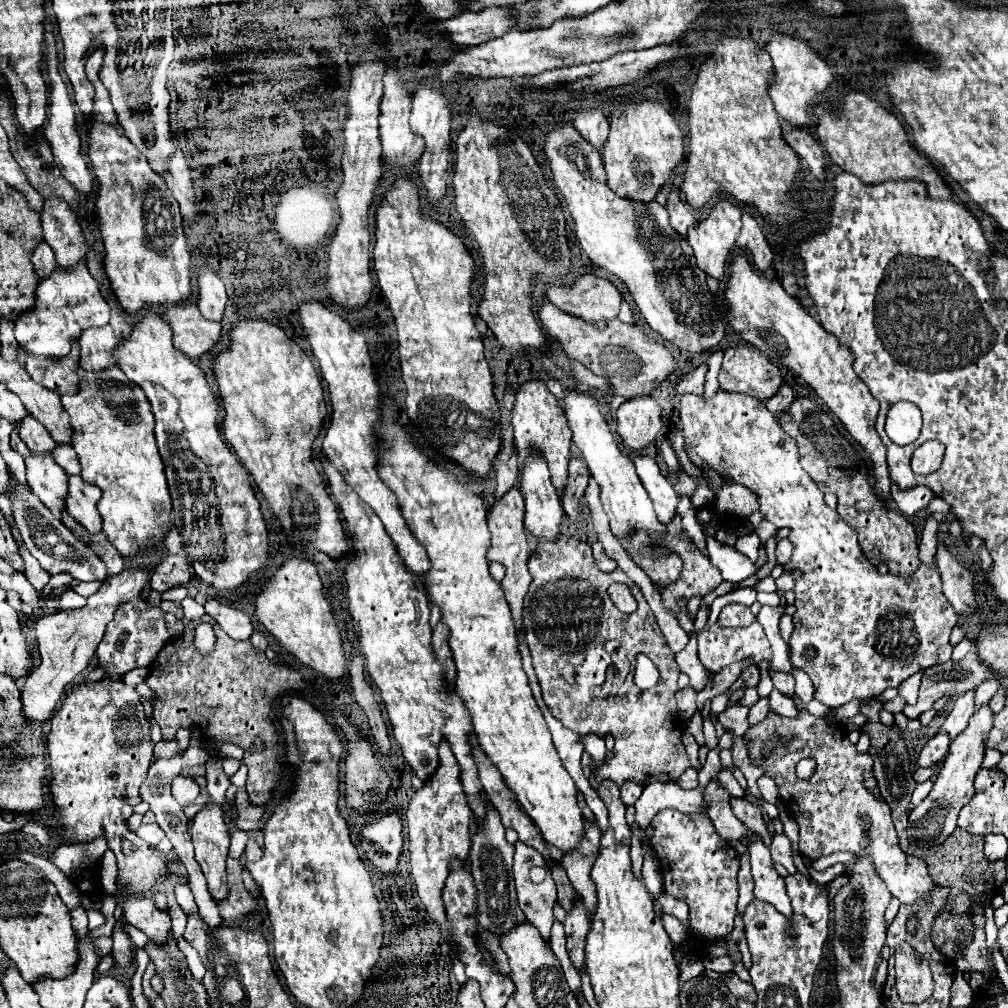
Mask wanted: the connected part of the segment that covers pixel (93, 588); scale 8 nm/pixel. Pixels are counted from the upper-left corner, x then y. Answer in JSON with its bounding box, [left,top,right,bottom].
[73,581,102,598]

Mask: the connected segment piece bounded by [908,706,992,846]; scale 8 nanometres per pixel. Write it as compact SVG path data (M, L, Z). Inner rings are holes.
M982 706L972 718L968 728L956 736L950 744L950 752L942 764L942 770L934 782L934 788L924 798L920 806L916 806L908 816L908 840L914 846L938 846L942 844L956 828L958 812L964 804L968 804L974 796L974 776L980 770L984 758L984 740L992 728L992 710Z

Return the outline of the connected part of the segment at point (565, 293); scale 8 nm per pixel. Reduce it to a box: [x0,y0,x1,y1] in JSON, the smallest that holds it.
[548,274,622,322]

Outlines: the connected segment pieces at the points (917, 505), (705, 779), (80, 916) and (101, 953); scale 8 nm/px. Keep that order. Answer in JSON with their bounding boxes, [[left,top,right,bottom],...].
[[892,484,934,516],[698,750,721,788],[72,908,90,938],[94,936,112,958]]

